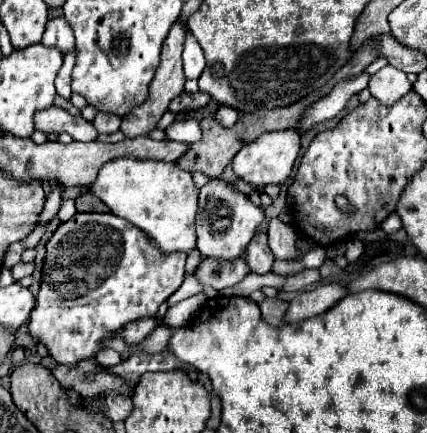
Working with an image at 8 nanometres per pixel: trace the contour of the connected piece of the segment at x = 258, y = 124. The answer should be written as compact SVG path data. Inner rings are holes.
M292 103L288 107L278 107L278 109L258 109L250 115L242 115L236 123L236 127L220 127L212 117L206 117L200 121L200 129L202 129L202 139L196 143L190 143L188 151L176 161L182 169L186 171L202 171L208 177L220 177L222 169L232 161L232 157L248 143L252 143L258 135L262 135L264 131L274 131L274 129L292 129L298 127L302 113L306 111L306 105L300 103Z

